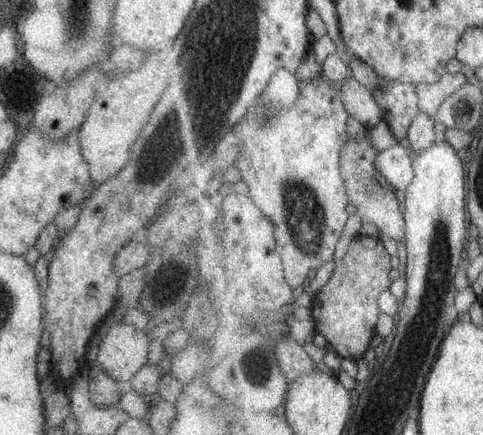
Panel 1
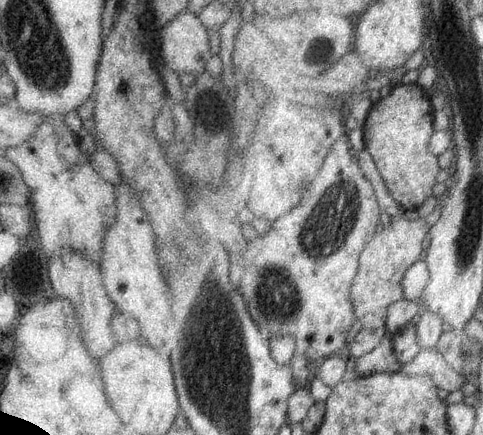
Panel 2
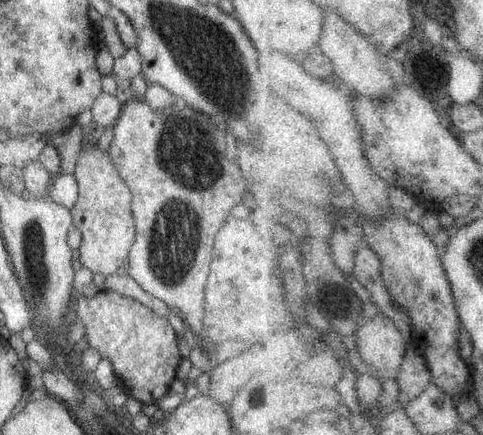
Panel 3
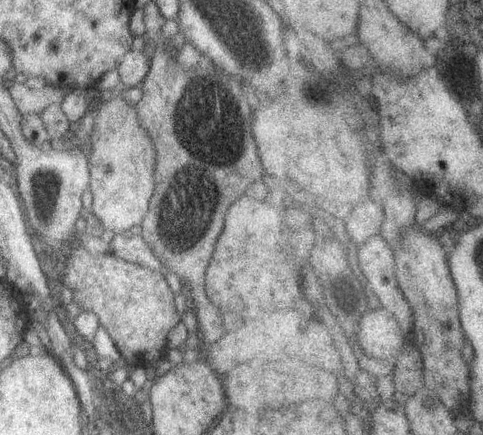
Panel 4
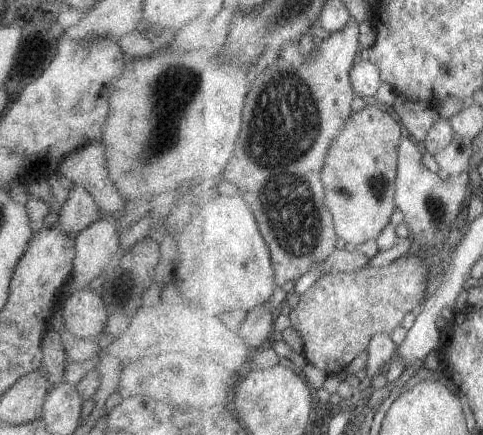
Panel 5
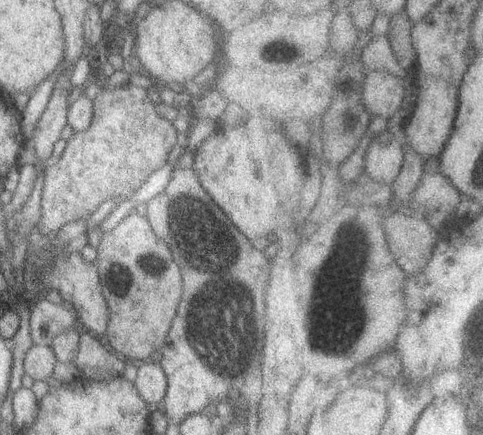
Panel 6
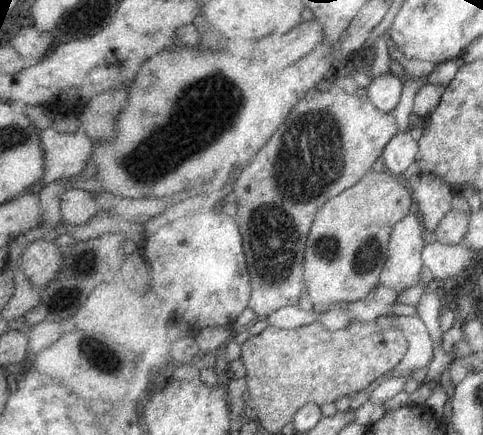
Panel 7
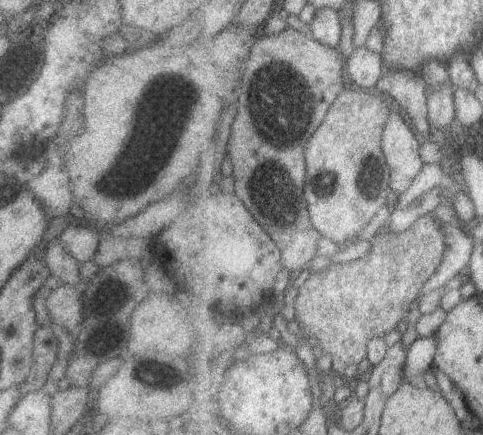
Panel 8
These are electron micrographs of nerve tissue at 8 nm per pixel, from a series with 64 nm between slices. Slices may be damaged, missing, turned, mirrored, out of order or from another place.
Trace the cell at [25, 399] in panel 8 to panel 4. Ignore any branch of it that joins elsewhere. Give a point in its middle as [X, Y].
[389, 429]

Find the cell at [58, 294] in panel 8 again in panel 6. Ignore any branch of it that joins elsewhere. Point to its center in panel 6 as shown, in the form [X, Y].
[381, 92]

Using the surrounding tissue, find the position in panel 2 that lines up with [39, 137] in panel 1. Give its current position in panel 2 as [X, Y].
[60, 234]

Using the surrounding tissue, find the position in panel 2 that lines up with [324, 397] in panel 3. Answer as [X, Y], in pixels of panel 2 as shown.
[255, 20]

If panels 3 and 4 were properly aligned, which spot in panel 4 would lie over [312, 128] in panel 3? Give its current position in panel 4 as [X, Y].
[335, 114]

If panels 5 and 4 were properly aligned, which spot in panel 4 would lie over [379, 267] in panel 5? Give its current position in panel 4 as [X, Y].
[98, 251]

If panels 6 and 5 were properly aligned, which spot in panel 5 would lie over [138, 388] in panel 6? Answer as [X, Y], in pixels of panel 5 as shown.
[377, 72]

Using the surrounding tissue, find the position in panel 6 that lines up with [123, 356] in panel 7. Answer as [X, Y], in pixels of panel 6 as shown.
[268, 62]

